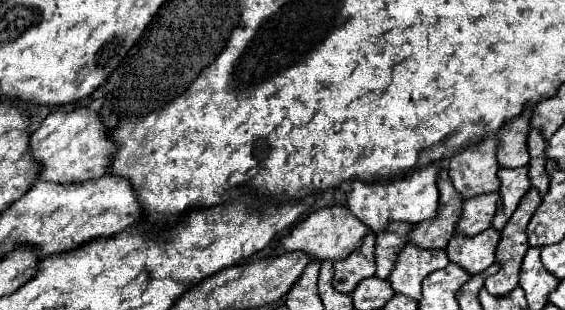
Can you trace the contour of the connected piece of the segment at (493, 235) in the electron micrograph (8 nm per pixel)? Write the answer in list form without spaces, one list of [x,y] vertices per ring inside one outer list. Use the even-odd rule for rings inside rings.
[[[489,227],[487,231],[467,237],[467,235],[453,235],[447,245],[449,261],[457,263],[469,275],[483,273],[495,261],[495,247],[499,243],[499,231]]]

